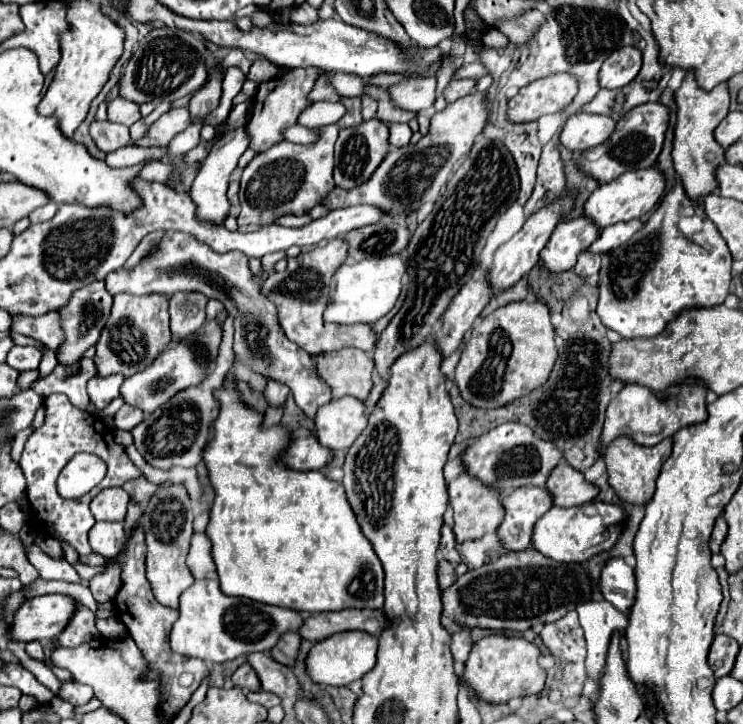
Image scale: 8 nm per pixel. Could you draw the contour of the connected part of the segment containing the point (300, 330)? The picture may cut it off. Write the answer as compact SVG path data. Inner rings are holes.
M333 239L325 247L317 247L309 253L301 253L295 259L287 259L287 269L283 273L271 273L261 283L261 293L277 307L277 319L293 343L305 349L309 355L339 351L343 347L357 347L363 351L373 351L377 343L377 333L369 323L355 325L339 325L327 323L323 319L323 311L329 303L329 281L337 267L347 259L347 247L343 239Z

